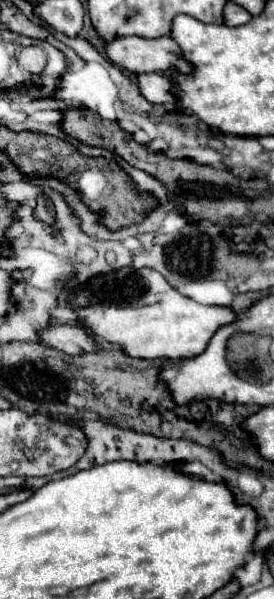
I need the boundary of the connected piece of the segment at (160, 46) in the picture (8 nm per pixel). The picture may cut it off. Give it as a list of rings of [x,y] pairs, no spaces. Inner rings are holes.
[[[117,36],[105,42],[107,58],[127,68],[133,74],[143,72],[165,72],[169,68],[177,68],[179,72],[191,72],[191,64],[181,56],[179,46],[173,38],[153,38],[145,40],[139,36]]]

